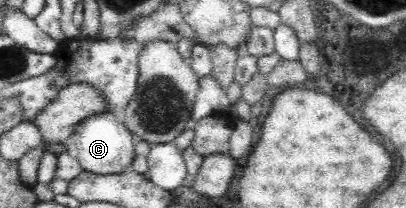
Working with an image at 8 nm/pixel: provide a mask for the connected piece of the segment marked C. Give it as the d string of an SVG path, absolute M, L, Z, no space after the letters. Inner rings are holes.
M110 111L87 117L79 122L66 141L66 152L75 157L84 171L107 175L121 173L131 166L134 160L134 147L137 135L127 126L117 121Z

